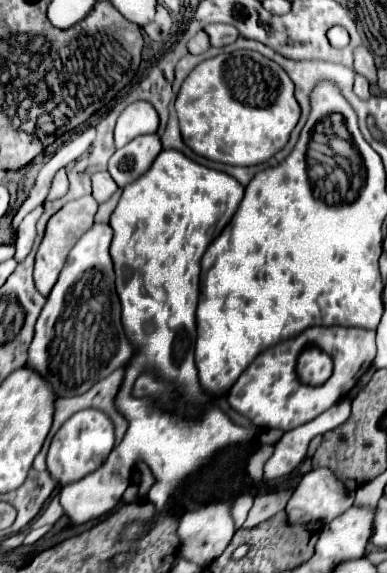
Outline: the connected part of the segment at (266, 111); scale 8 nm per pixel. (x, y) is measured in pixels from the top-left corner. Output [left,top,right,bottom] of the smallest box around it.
[176,50,300,166]

